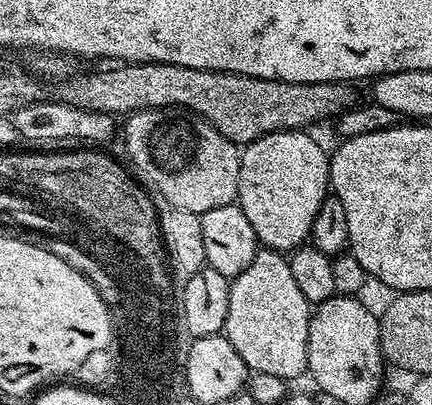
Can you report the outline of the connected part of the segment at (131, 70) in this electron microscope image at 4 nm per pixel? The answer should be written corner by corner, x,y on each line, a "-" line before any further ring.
137,62
116,65
116,70
104,74
78,73
64,81
62,101
82,110
98,114
126,116
135,110
169,110
178,108
196,119
208,122
214,130
232,144
246,144
278,130
303,130
314,122
334,120
356,105
356,87
346,82
278,82
272,78
250,78
244,74
227,74
224,70
198,70
164,62

